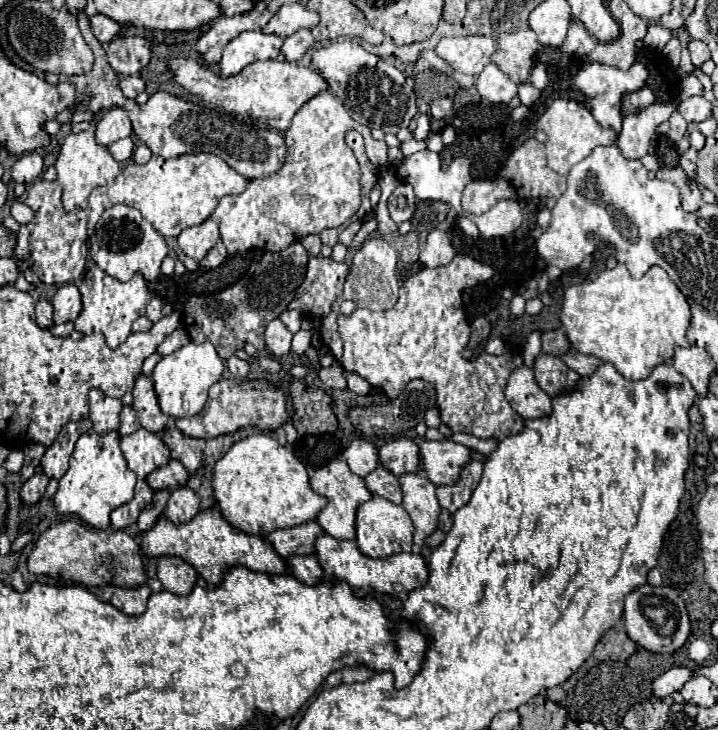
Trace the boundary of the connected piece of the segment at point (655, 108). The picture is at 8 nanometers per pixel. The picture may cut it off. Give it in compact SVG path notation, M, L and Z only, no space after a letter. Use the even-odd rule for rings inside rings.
M655 102L635 114L629 114L623 118L623 128L617 136L617 148L621 154L629 160L643 158L647 154L649 142L657 130L657 126L677 110L678 103Z

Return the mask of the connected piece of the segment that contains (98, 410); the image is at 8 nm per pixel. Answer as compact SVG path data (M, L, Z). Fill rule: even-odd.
M93 388L89 392L89 418L93 422L95 432L105 434L111 430L119 430L119 412L123 404L117 398L105 396L99 388Z

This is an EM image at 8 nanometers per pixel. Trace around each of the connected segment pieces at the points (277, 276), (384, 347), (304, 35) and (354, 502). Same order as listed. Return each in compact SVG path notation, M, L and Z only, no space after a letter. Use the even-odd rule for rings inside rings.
M295 242L281 252L265 252L259 262L253 262L249 266L245 276L237 284L215 294L191 296L185 304L183 314L183 326L187 334L193 342L209 340L211 344L215 344L223 360L231 358L235 350L245 346L245 342L253 344L259 352L265 350L263 330L271 320L279 318L287 310L287 304L295 298L295 290L305 276L307 260L307 250L301 242Z
M457 254L451 260L451 264L439 268L423 268L417 274L413 274L409 280L405 280L405 284L401 286L401 296L391 310L371 312L367 308L355 308L355 312L349 316L341 314L337 318L339 336L345 344L341 366L345 370L357 372L365 380L369 380L371 386L385 391L390 400L397 398L413 378L421 378L433 384L437 392L437 408L441 412L441 420L453 432L465 432L477 438L493 438L493 440L503 440L515 432L521 432L523 418L505 400L507 376L523 364L521 354L517 352L507 352L501 356L481 354L473 362L465 360L461 354L469 340L469 324L465 320L465 312L461 306L463 304L461 290L487 281L491 276L493 276L492 266L481 264L469 256Z
M299 30L299 32L285 38L281 52L289 62L297 62L313 44L315 44L315 38L313 38L311 30Z
M333 460L321 468L315 470L315 474L309 478L311 490L325 496L327 498L327 506L319 512L317 516L317 524L331 534L333 538L339 540L353 540L355 538L355 512L357 508L367 502L371 498L371 492L367 490L367 486L363 484L361 476L355 476L345 460Z

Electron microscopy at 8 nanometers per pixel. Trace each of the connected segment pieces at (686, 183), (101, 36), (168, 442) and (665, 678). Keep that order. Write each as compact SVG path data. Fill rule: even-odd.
M675 166L675 168L661 168L661 170L657 170L657 178L659 180L669 180L669 182L673 182L679 188L685 212L695 212L701 206L699 184L695 180L691 180L683 172L683 168L679 168L679 166Z
M103 14L93 16L89 22L91 22L91 30L93 30L95 38L97 38L101 44L111 42L111 38L119 32L119 24L117 24L115 20L103 16Z
M165 428L159 436L165 442L165 446L171 450L171 458L179 460L185 468L191 468L189 474L193 474L201 466L201 454L205 448L205 440L185 436L177 428Z
M671 668L665 674L661 674L655 682L653 682L653 690L651 690L651 698L655 700L663 700L667 698L671 692L681 690L681 686L691 678L691 670L687 668Z

